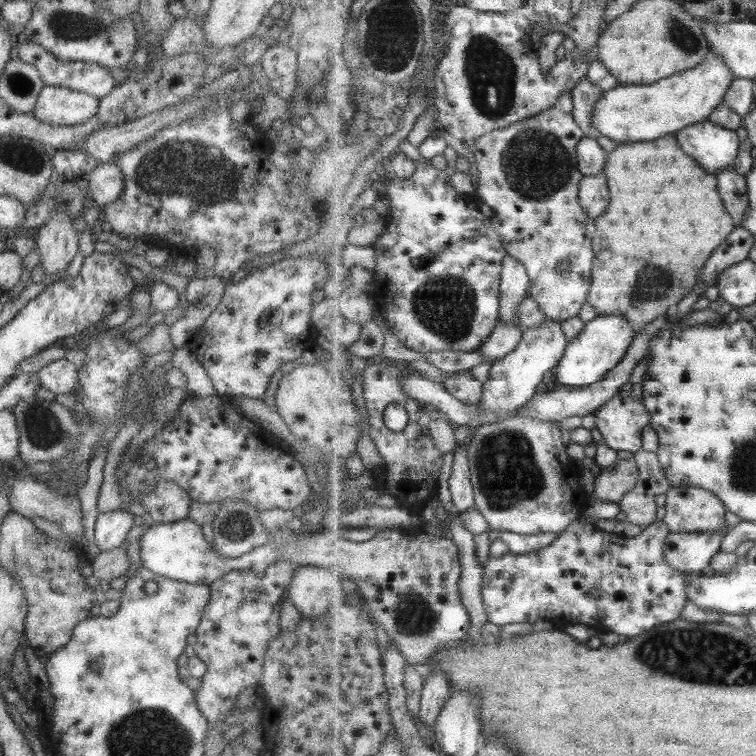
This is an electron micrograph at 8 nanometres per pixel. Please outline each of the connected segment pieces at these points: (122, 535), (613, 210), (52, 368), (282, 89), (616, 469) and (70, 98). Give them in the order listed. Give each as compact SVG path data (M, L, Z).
M125 510L101 512L94 522L94 543L99 552L113 550L123 544L133 526L133 514Z
M668 135L651 142L626 142L619 143L611 153L607 155L606 165L603 172L608 176L609 186L613 198L611 198L611 206L607 209L607 214L596 218L596 229L599 232L594 236L594 268L591 275L591 288L587 303L596 311L597 316L623 315L631 326L634 327L635 336L639 335L643 328L655 322L659 317L671 314L673 308L691 292L700 283L700 274L705 268L707 261L713 256L718 246L730 236L737 228L734 218L725 210L726 206L719 196L717 190L717 175L706 171L690 154L687 154L678 139L674 135Z
M67 359L50 362L36 374L40 385L55 395L72 393L77 386L75 366Z
M273 44L265 49L258 65L269 79L272 93L290 101L297 84L295 52L286 44Z
M636 454L631 459L619 459L615 466L602 470L595 477L594 494L601 500L619 503L624 494L636 487L640 479L640 468L635 462Z
M43 85L31 114L52 125L81 124L98 112L99 99L75 90Z

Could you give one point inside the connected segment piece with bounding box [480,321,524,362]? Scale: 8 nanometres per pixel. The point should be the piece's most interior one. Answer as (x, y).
(506, 338)

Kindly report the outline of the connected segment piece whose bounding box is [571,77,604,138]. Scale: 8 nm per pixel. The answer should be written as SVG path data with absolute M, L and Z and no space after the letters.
M584 77L572 90L574 98L574 118L582 126L584 133L589 138L599 138L602 134L593 126L593 112L596 102L601 98L604 90Z

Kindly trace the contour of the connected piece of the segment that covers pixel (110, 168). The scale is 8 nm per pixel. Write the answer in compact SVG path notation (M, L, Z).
M115 162L97 163L88 174L88 198L92 205L112 203L123 190L123 177Z

